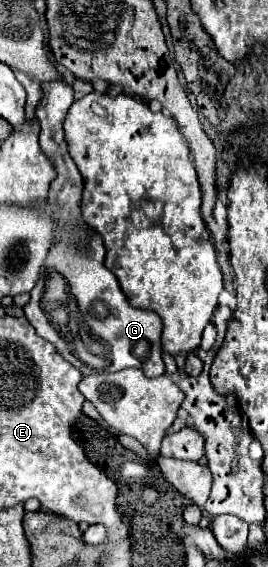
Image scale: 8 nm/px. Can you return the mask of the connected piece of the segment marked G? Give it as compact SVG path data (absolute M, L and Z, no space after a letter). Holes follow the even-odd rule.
M97 232L91 234L89 250L85 254L75 252L65 240L61 240L49 254L47 264L41 272L41 278L37 280L35 288L31 290L31 300L23 308L27 320L37 330L37 334L45 340L49 340L57 352L71 362L75 368L79 368L85 376L87 374L113 374L125 368L139 368L147 378L157 378L165 374L163 364L163 346L161 346L161 320L153 310L139 310L133 308L123 294L115 274L105 268L105 246ZM55 272L61 274L65 280L65 286L55 288Z

